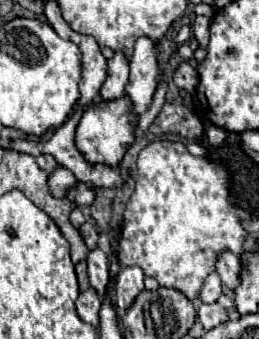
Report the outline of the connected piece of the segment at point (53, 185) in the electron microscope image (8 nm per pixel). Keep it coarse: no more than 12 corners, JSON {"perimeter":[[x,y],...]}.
{"perimeter":[[56,167],[48,185],[52,195],[66,197],[76,177]]}

